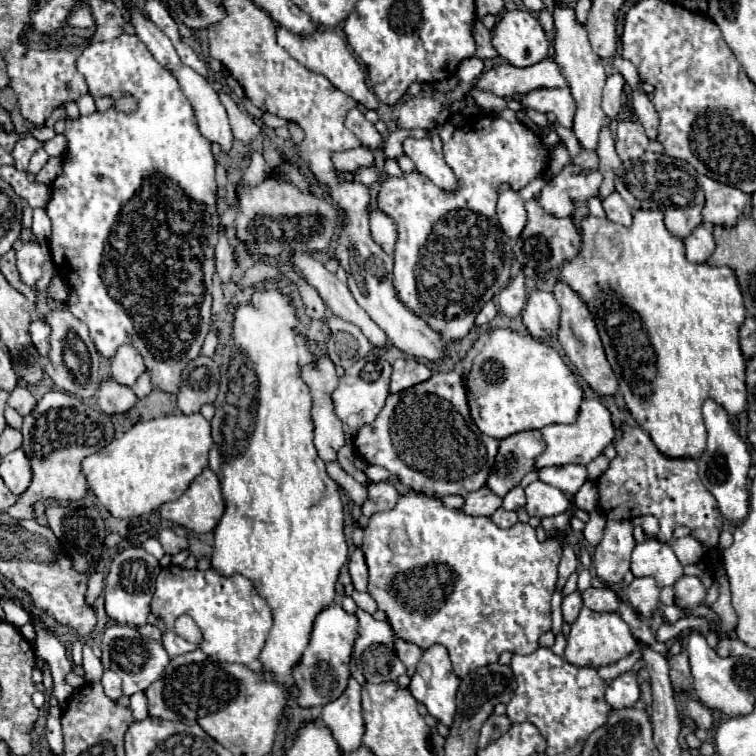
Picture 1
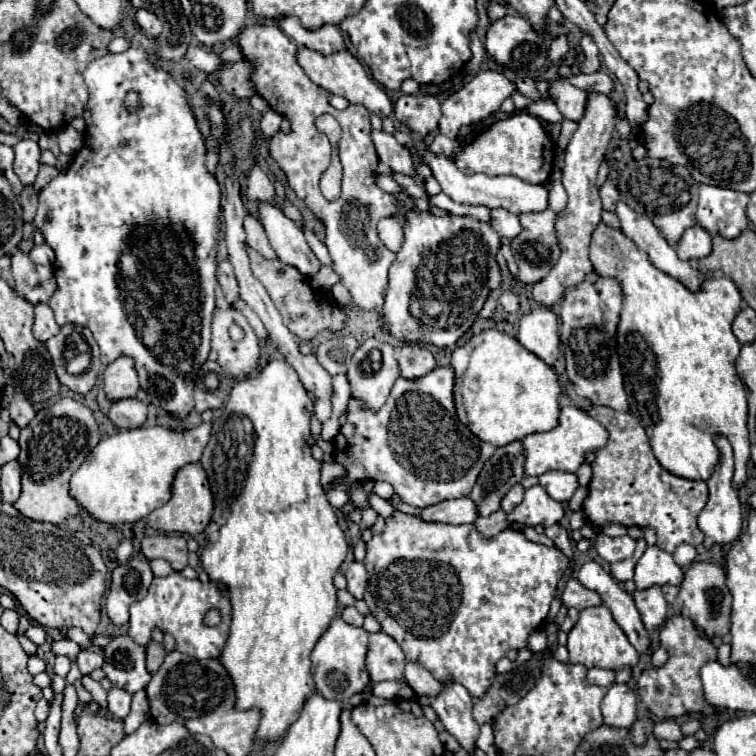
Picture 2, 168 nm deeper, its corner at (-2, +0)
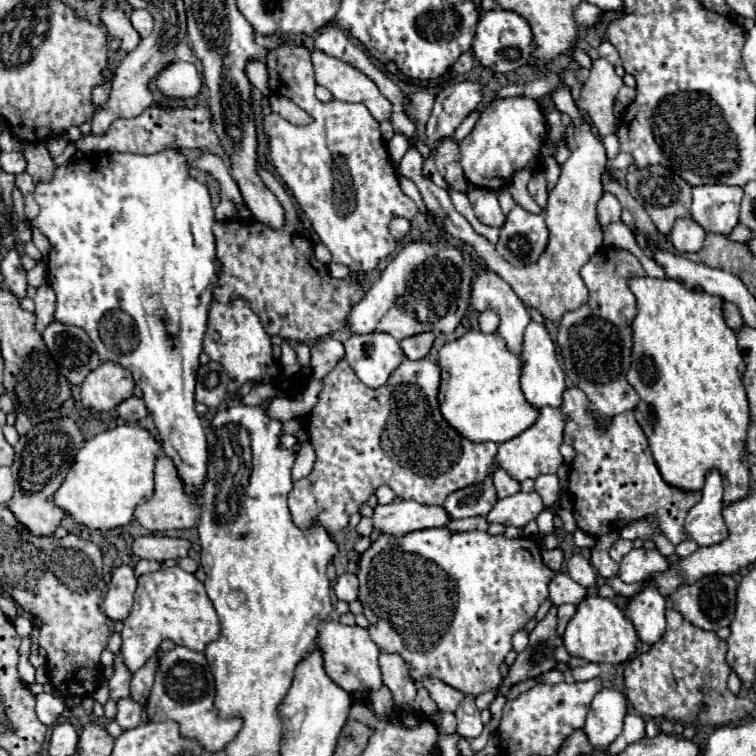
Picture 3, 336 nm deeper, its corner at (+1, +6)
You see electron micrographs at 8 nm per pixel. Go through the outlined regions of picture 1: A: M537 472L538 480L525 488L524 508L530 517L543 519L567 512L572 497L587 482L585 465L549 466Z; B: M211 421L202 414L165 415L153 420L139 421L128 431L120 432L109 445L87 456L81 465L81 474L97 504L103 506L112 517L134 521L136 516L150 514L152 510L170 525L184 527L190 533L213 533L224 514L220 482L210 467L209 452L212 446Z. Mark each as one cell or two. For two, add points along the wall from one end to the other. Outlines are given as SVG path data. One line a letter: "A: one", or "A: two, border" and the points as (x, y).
A: two, border (538, 479), (557, 487), (570, 499)
B: two, border (207, 467), (189, 484), (183, 493), (176, 499), (166, 501), (157, 512)

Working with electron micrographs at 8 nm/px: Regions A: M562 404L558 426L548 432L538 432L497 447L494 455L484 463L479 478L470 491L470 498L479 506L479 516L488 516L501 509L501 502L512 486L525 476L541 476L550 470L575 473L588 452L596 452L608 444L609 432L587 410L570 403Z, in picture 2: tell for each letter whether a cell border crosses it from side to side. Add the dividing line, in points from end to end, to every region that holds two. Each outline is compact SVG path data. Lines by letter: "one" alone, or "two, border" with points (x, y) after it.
A: two, border (521, 440), (525, 454), (525, 462), (523, 464), (525, 475)

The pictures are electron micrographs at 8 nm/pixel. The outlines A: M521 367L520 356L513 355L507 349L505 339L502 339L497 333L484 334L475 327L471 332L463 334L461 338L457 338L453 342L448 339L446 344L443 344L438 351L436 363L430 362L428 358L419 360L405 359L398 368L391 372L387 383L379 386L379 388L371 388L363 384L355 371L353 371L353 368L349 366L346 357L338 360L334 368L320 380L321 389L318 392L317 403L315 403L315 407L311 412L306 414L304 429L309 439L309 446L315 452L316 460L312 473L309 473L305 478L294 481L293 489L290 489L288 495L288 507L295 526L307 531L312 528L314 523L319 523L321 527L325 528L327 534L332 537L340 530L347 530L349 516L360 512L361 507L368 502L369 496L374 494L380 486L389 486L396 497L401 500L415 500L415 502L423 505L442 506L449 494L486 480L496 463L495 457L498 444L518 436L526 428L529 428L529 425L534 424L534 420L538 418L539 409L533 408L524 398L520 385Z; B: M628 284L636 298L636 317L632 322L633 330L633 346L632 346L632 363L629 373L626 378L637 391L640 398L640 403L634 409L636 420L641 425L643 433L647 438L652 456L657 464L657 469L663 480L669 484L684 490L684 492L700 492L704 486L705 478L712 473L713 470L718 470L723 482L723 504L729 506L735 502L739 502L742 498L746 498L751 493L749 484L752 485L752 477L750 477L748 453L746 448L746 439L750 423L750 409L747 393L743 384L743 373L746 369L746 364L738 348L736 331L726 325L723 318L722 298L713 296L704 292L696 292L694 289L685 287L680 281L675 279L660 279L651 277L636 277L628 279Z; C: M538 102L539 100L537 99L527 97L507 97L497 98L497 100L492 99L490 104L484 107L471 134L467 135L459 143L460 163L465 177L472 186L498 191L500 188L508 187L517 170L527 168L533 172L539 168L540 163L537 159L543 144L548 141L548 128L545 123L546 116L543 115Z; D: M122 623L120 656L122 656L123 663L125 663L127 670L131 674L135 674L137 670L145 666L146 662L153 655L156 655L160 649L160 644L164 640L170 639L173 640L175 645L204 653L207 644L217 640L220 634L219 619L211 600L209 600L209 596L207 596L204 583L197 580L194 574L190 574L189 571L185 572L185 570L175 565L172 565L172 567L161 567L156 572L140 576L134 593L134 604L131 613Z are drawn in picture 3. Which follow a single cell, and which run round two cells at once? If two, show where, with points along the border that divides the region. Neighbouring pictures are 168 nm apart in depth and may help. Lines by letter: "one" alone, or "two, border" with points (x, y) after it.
A: two, border (437, 363), (440, 380), (436, 399), (444, 420), (472, 441), (492, 441), (497, 445)
B: one
C: one
D: one

